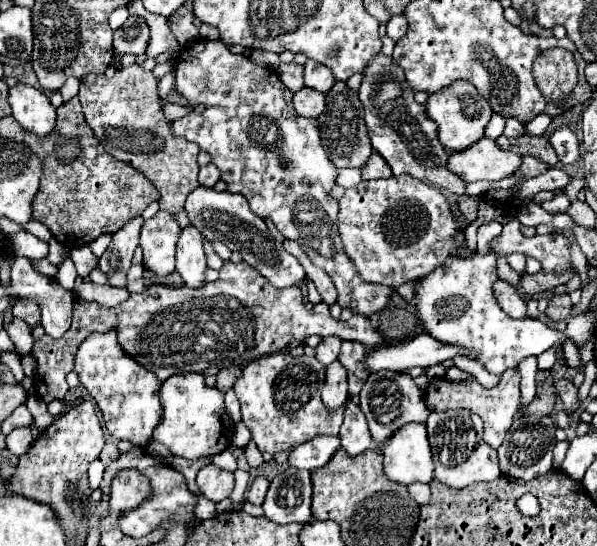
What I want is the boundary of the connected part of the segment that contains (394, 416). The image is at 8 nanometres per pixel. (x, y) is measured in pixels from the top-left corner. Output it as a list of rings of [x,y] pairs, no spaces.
[[[379,371],[377,375],[381,377],[369,377],[367,383],[363,385],[359,395],[361,397],[359,407],[369,421],[371,437],[377,441],[377,447],[383,447],[383,443],[389,439],[389,435],[395,433],[395,429],[405,427],[407,423],[425,423],[431,411],[425,405],[425,395],[409,375],[393,371]]]

